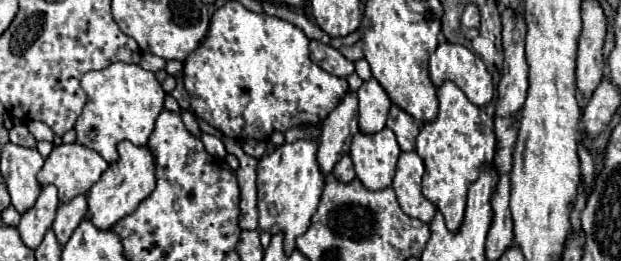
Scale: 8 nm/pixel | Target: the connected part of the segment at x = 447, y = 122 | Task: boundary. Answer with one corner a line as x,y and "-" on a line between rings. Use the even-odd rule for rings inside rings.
444,82
438,90
438,118
432,124
426,124
420,128
420,134
416,138
416,152
424,162
424,176
422,176
422,194
442,212
446,220
446,228
450,232
458,232
462,220
464,220
464,208
466,208
466,184
472,184
478,180
484,166
490,166
496,152
496,136
494,136
494,122
492,118
478,106
474,106
464,92
454,82

